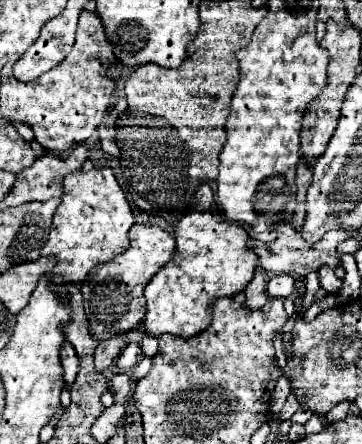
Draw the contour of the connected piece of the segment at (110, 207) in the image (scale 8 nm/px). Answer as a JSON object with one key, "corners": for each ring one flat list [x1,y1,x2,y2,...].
{"corners":[[110,167,66,175,62,181,62,189,64,189,62,203,54,213,48,243,42,247,42,255,54,255,58,259,56,267,54,267,54,275,52,275,54,285,82,283,94,265,106,263,108,259,112,259,112,257,120,255,124,249,128,249,128,229,134,225,132,207,126,201,126,195,120,189]]}

